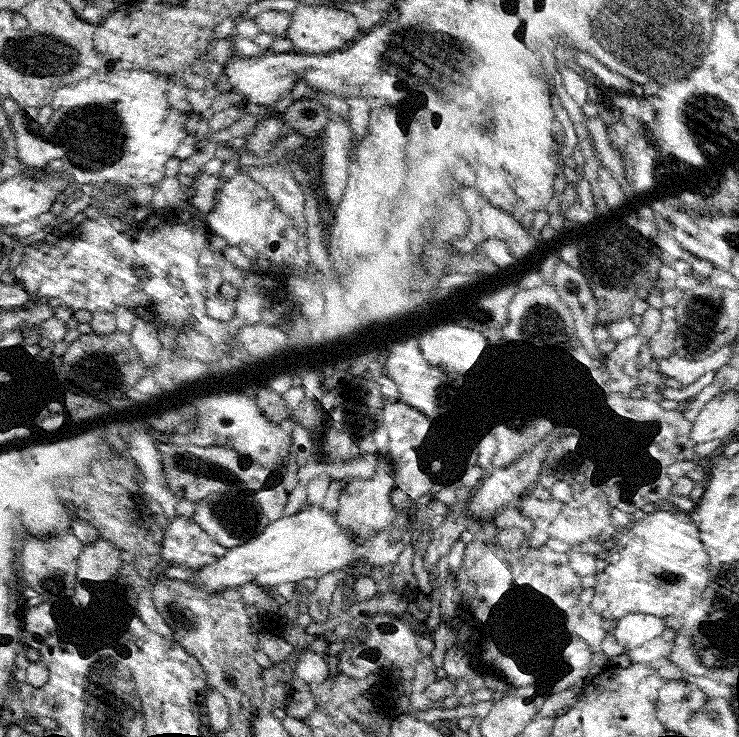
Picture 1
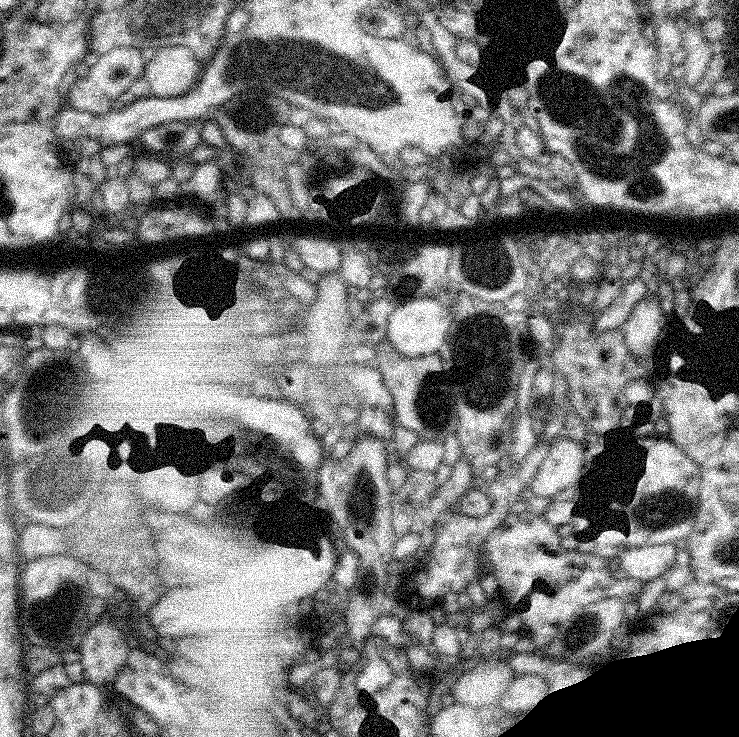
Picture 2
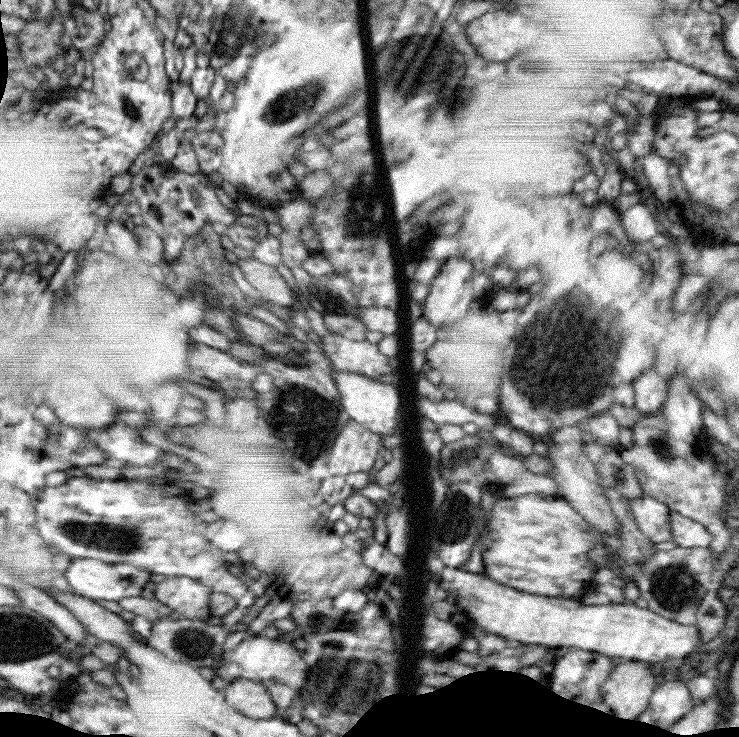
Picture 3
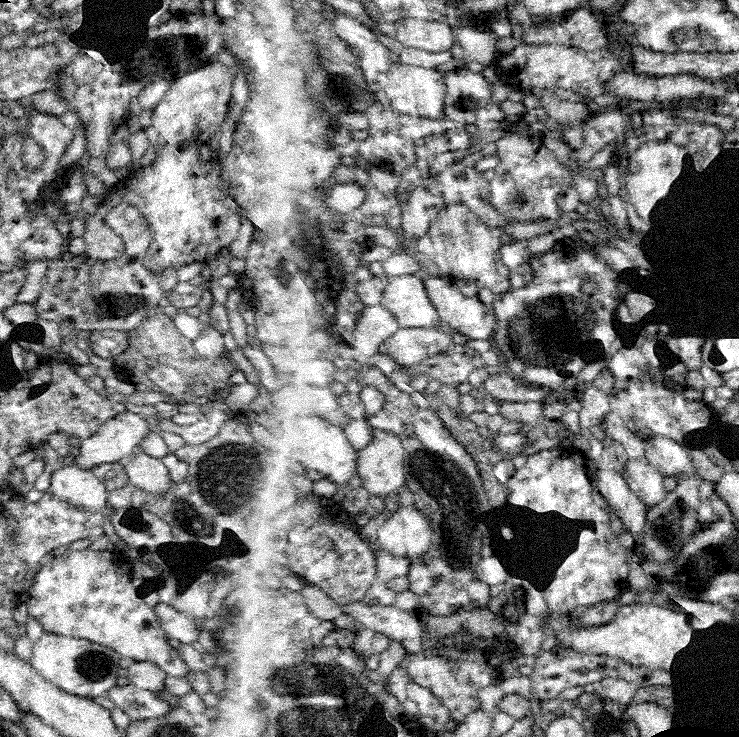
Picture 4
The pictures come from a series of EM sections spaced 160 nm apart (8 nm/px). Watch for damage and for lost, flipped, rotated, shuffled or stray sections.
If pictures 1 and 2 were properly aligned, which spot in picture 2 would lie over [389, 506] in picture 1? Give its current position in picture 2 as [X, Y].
[396, 508]

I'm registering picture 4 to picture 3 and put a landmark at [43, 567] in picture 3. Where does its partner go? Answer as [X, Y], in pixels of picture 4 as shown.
[20, 655]

